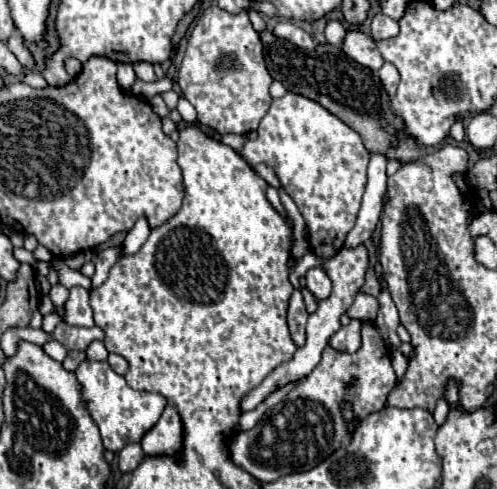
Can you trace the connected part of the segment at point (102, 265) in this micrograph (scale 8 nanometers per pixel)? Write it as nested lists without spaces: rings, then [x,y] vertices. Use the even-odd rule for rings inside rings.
[[[107,248],[97,254],[97,258],[93,260],[95,274],[91,276],[91,288],[99,288],[107,280],[109,268],[117,262],[117,258],[119,258],[119,248]]]

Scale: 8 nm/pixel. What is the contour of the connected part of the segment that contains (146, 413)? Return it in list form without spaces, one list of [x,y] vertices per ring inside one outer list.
[[[83,360],[75,370],[77,382],[81,384],[81,398],[93,422],[99,428],[103,446],[111,452],[119,452],[129,442],[139,442],[141,436],[159,420],[167,400],[157,392],[139,392],[129,388],[123,376],[115,374],[107,362]]]

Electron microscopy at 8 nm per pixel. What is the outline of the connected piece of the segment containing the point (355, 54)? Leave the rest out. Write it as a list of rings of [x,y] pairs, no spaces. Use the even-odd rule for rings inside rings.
[[[347,30],[341,48],[355,62],[359,62],[361,66],[367,66],[371,70],[379,70],[383,64],[383,56],[381,56],[381,52],[377,52],[377,42],[361,30]]]

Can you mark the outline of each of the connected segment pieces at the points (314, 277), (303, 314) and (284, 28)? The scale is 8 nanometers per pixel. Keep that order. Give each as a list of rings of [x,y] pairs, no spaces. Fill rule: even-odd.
[[[311,268],[305,274],[306,288],[309,288],[317,300],[323,300],[331,292],[331,280],[321,268]]]
[[[295,290],[291,300],[289,300],[289,314],[287,314],[287,324],[289,324],[289,332],[291,338],[295,342],[295,346],[305,344],[305,324],[307,324],[307,310],[305,310],[305,302],[301,296],[301,290]]]
[[[279,22],[273,30],[273,34],[277,34],[279,38],[285,38],[289,42],[293,42],[295,46],[299,48],[305,48],[305,50],[313,50],[317,46],[317,42],[311,38],[311,34],[307,34],[303,28],[295,26],[293,22]]]

